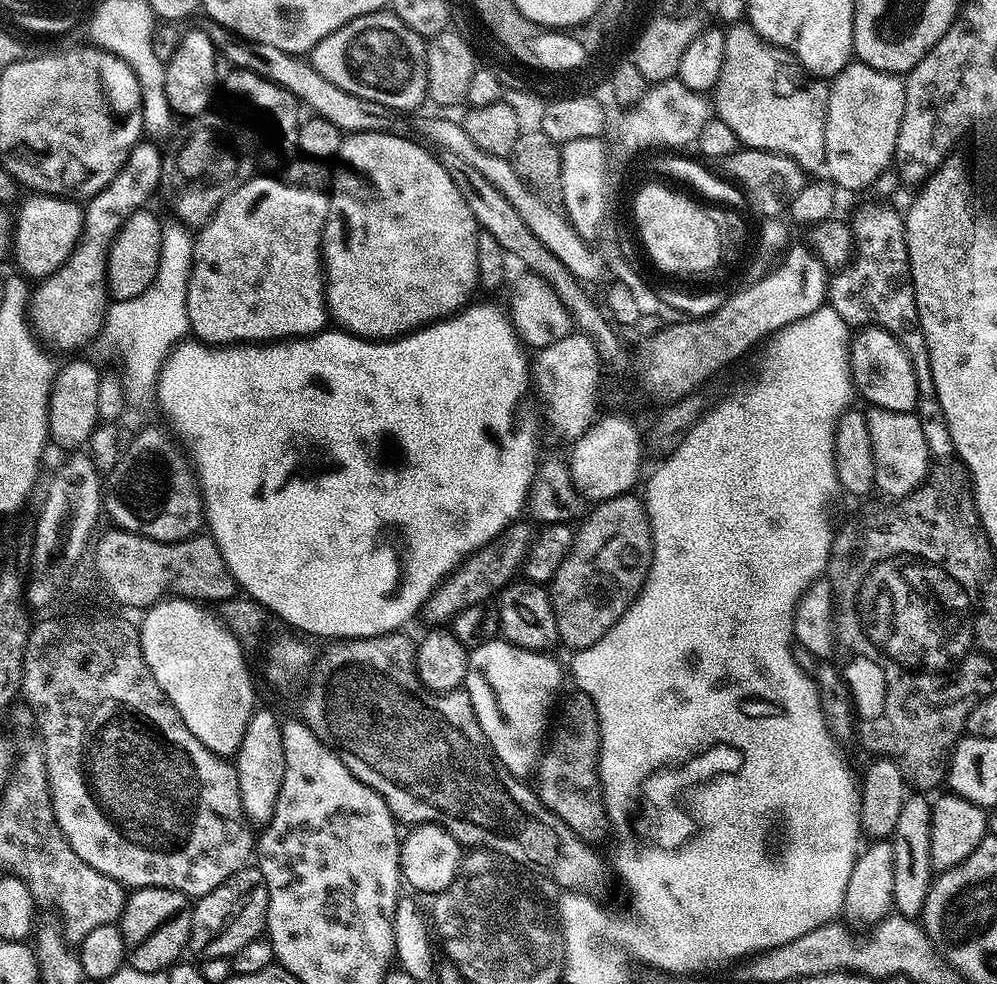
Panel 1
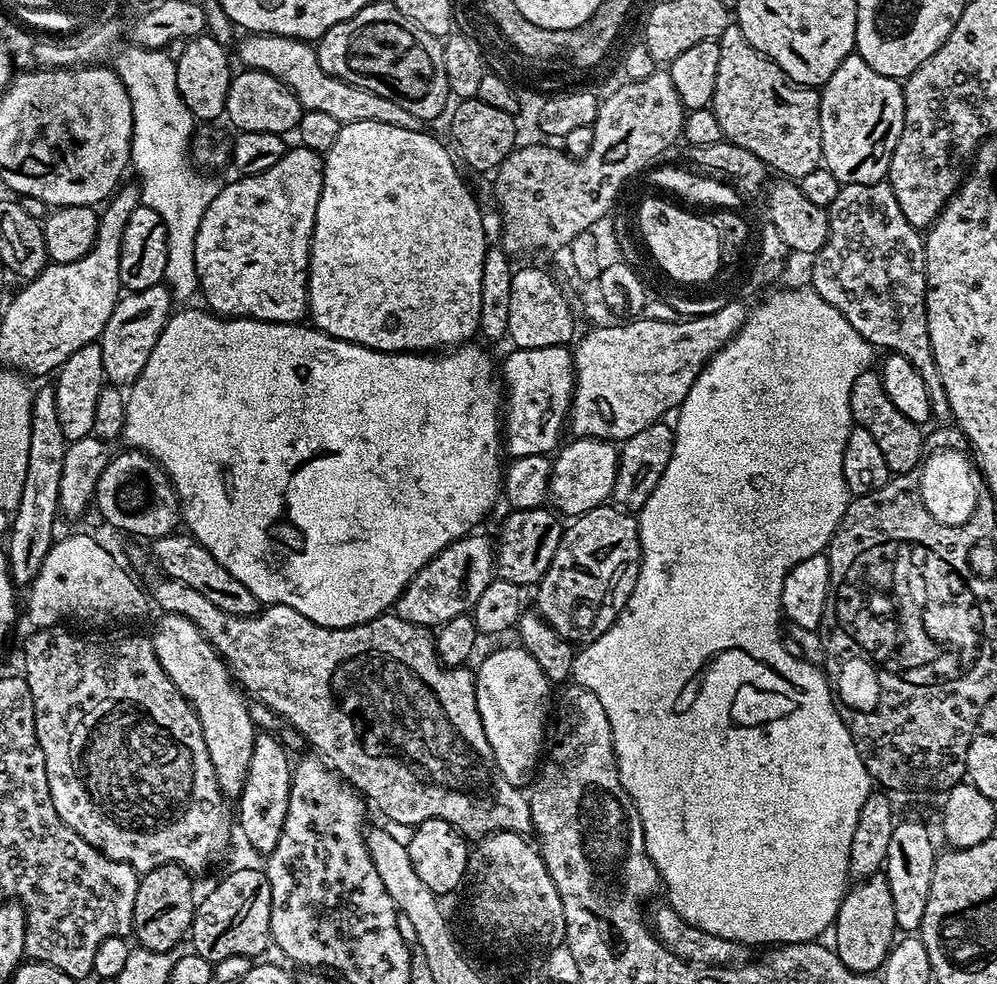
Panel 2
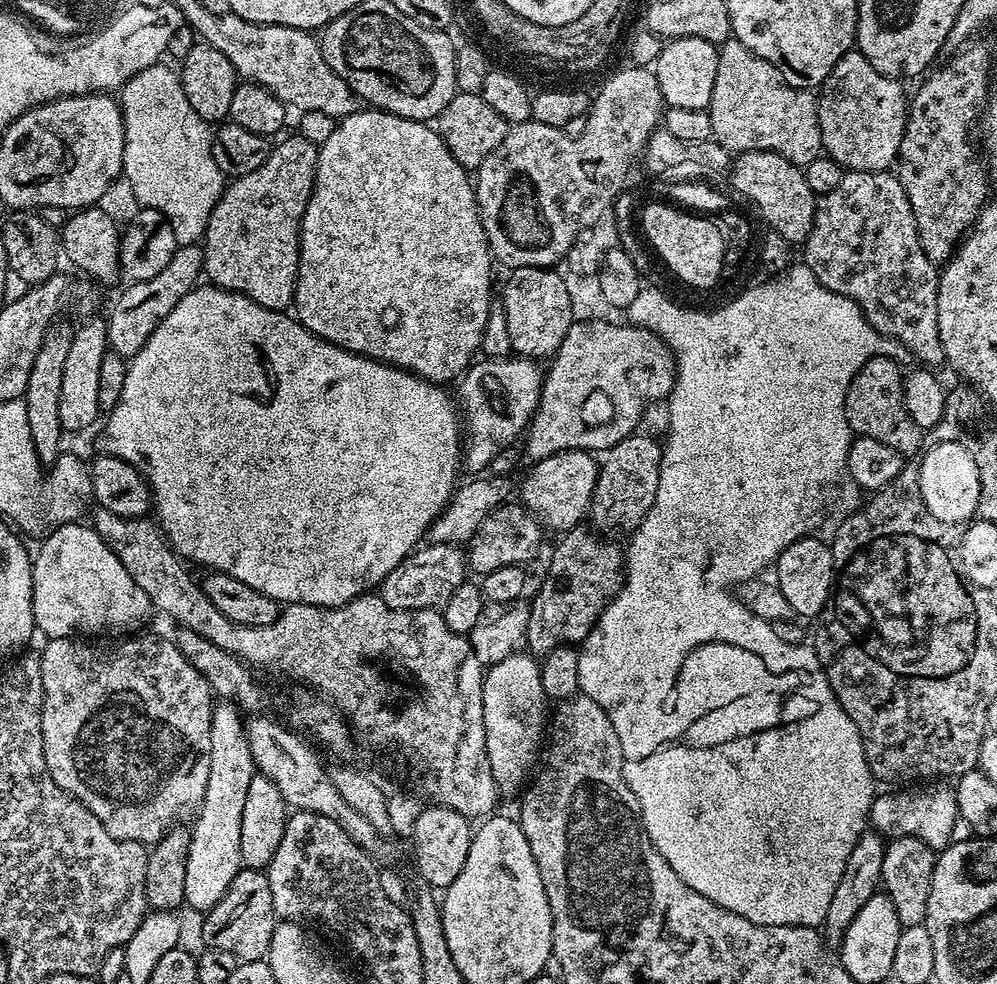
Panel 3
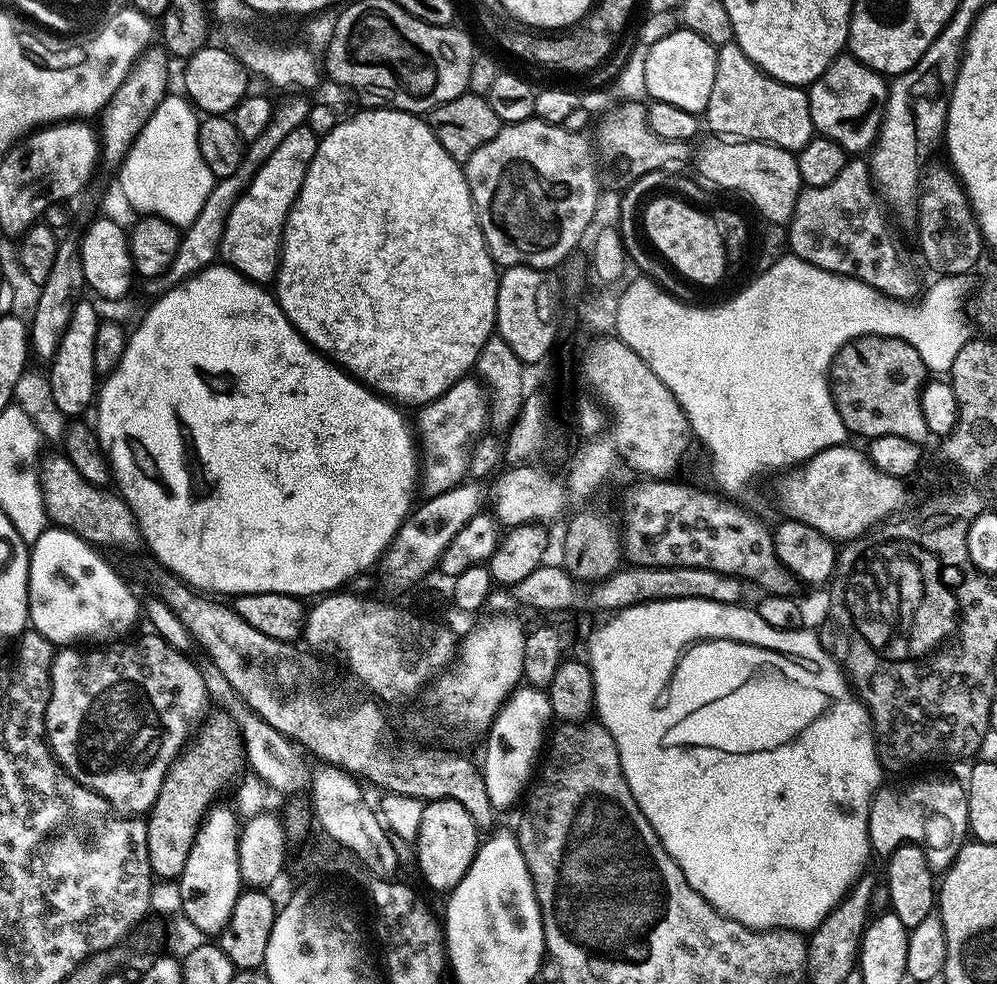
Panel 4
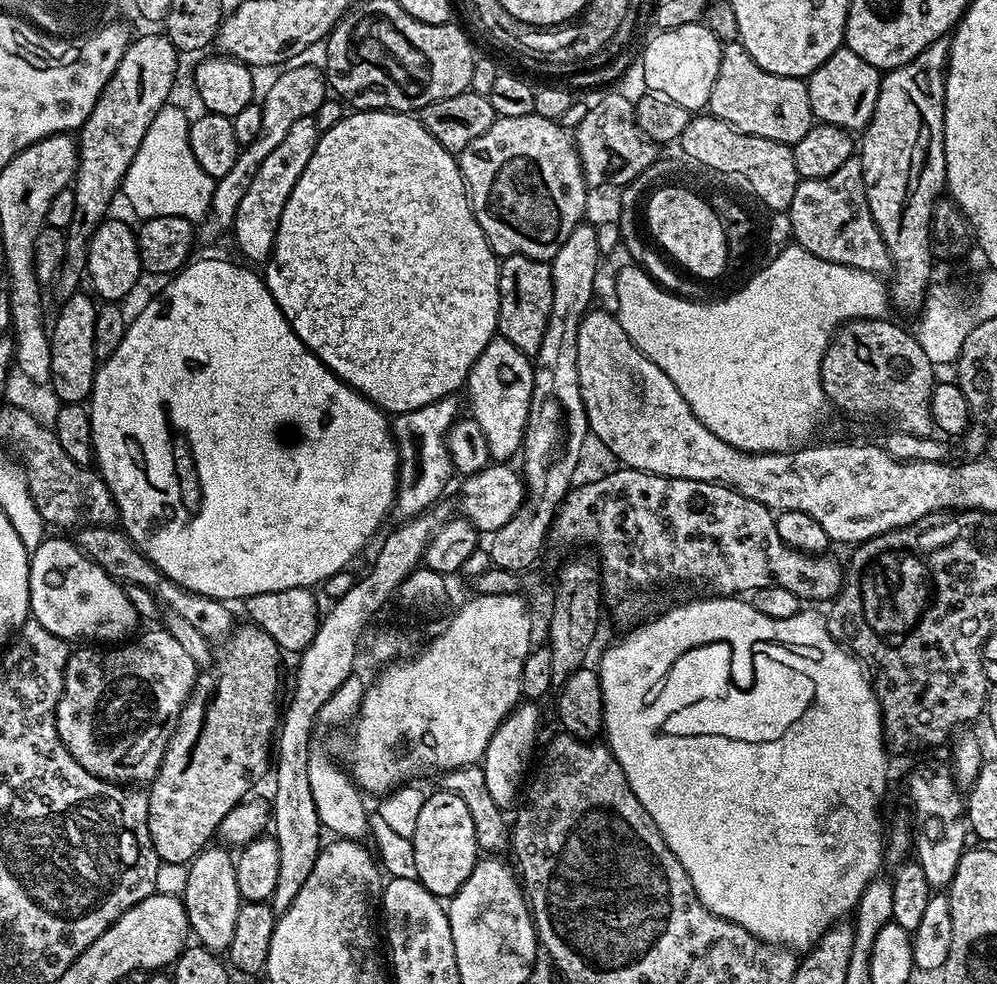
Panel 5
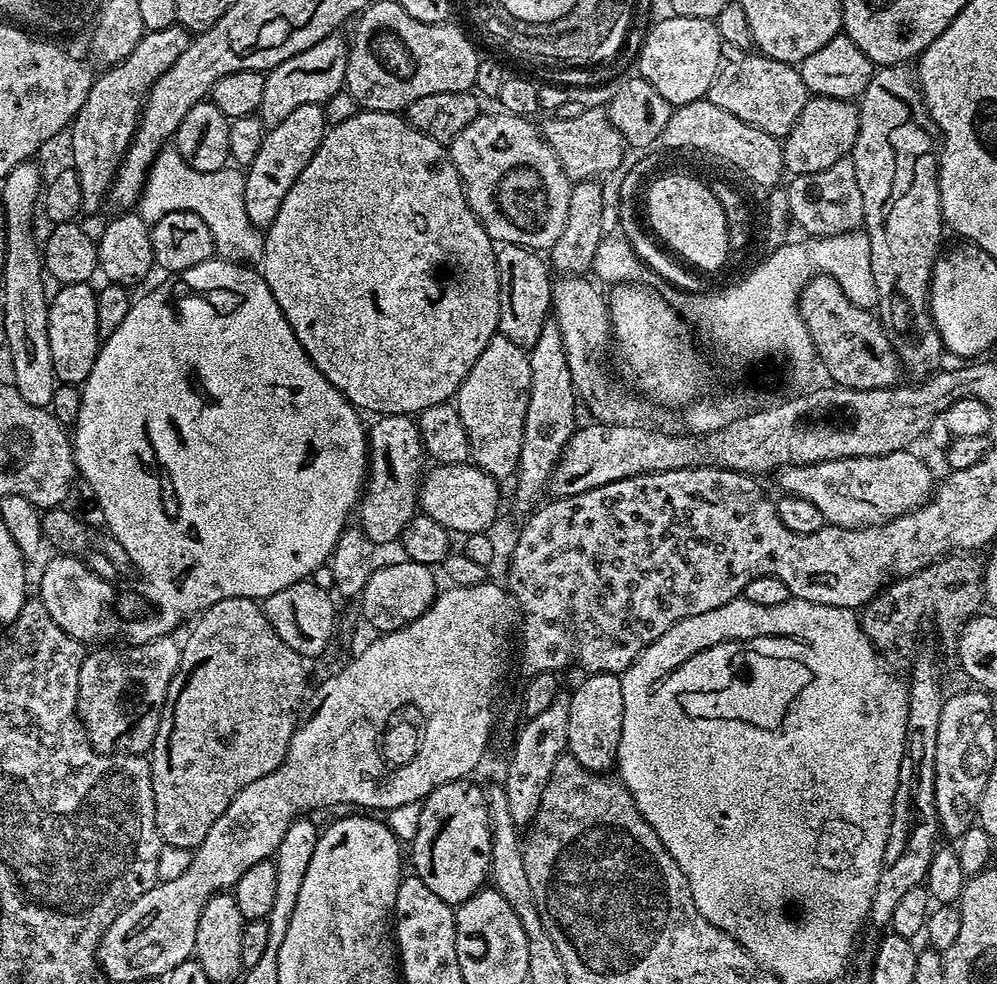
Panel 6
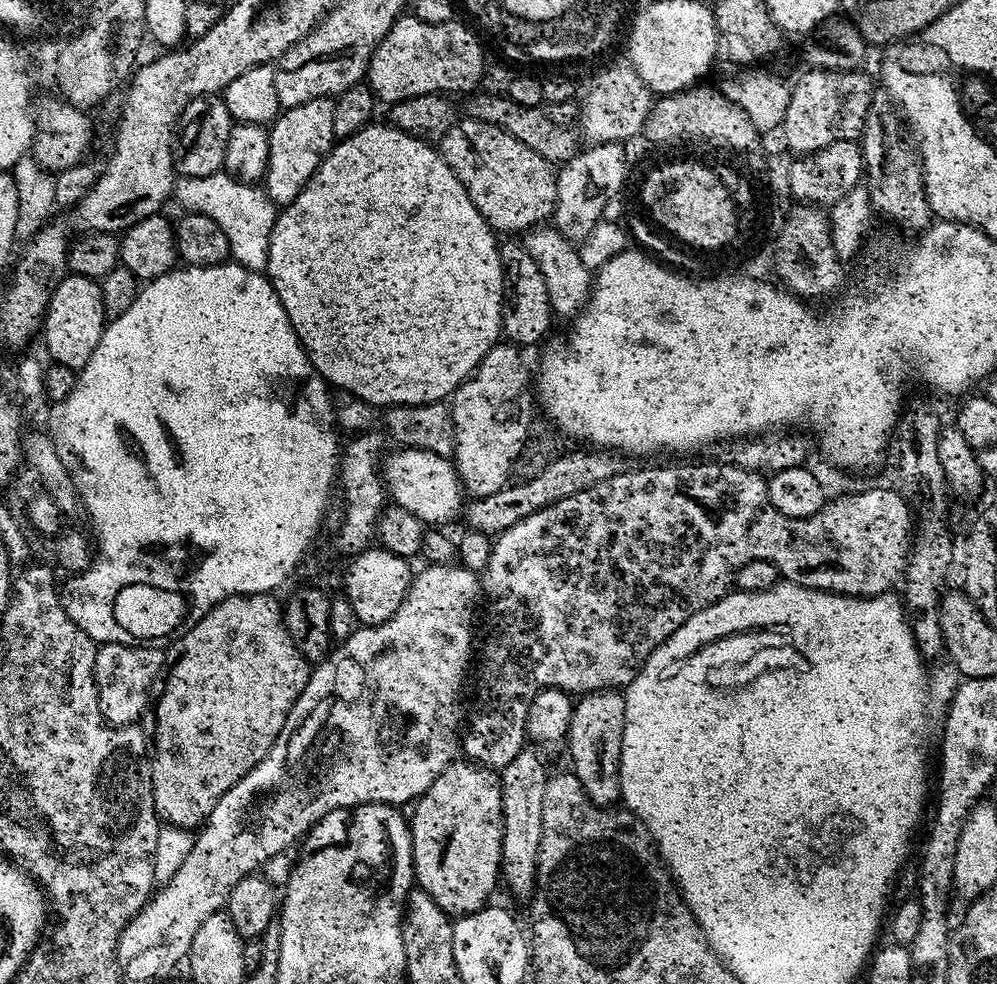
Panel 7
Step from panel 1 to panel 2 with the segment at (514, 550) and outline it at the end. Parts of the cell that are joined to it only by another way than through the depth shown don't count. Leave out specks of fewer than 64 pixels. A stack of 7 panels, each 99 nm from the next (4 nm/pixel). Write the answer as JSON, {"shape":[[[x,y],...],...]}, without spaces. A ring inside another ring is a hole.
{"shape":[[[469,533],[448,544],[407,584],[394,605],[395,615],[404,621],[427,628],[437,628],[450,618],[465,615],[475,607],[478,598],[494,578],[495,547],[493,541]]]}

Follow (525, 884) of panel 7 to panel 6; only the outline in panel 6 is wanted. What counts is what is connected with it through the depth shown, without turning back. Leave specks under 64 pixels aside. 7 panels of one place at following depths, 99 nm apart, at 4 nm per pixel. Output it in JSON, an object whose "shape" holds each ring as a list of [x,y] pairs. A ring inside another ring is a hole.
{"shape":[[[557,698],[546,706],[538,714],[528,716],[525,724],[521,726],[520,733],[516,736],[516,745],[512,748],[512,757],[508,760],[508,769],[504,772],[502,783],[506,794],[506,803],[510,806],[510,818],[517,826],[531,825],[534,814],[538,810],[538,802],[541,801],[542,790],[550,776],[550,770],[554,768],[554,762],[558,762],[560,755],[568,746],[568,702],[567,699]]]}

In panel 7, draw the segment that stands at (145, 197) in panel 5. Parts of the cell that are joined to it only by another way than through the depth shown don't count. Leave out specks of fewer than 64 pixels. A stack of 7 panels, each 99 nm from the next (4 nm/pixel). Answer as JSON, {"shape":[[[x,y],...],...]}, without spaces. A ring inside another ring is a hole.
{"shape":[[[217,170],[202,178],[185,176],[174,184],[174,200],[188,212],[200,212],[214,218],[226,234],[228,251],[235,263],[248,268],[251,272],[263,273],[268,266],[268,247],[270,234],[276,225],[277,205],[269,200],[267,193],[259,187],[235,180],[223,170]]]}

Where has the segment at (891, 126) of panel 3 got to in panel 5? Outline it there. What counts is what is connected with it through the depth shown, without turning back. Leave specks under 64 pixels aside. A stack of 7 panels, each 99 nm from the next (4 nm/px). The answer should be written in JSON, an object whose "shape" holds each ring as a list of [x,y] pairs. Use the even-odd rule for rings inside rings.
{"shape":[[[846,46],[834,50],[834,54],[830,54],[806,80],[813,117],[819,123],[832,124],[853,134],[863,133],[878,102],[881,75],[881,69],[870,66],[866,58],[858,58],[854,50]]]}

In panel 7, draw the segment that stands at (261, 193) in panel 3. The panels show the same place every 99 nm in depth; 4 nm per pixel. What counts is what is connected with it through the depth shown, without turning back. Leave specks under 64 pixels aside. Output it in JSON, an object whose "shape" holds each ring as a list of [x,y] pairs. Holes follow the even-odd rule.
{"shape":[[[330,96],[310,98],[293,108],[283,109],[268,128],[270,152],[268,170],[262,181],[263,191],[277,206],[294,202],[298,194],[308,185],[308,179],[318,170],[324,157],[332,151],[338,137],[334,134],[335,99]]]}

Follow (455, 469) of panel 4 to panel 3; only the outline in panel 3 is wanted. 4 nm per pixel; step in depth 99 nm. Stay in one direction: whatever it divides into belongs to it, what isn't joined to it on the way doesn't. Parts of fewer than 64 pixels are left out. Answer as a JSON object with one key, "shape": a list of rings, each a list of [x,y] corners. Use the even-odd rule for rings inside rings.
{"shape":[[[480,358],[459,377],[458,408],[466,421],[466,468],[472,471],[469,473],[483,473],[496,455],[511,449],[511,444],[525,435],[540,401],[540,387],[544,385],[544,372],[536,364],[539,363],[532,358]]]}

